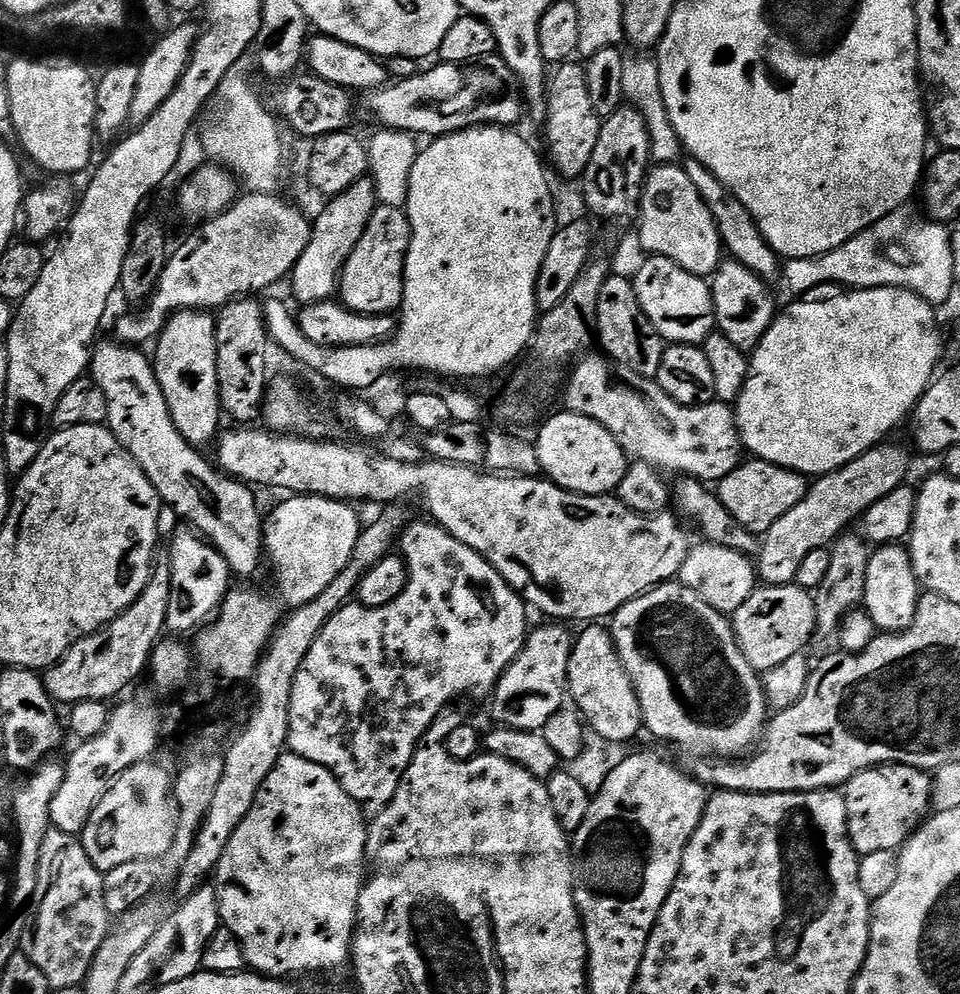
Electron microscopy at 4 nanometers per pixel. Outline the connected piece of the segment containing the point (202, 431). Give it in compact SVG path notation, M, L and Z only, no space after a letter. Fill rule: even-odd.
M208 310L176 312L156 337L154 347L158 386L162 386L162 394L166 398L170 418L174 418L174 426L178 426L178 434L182 434L182 438L191 444L211 445L222 428L216 316Z

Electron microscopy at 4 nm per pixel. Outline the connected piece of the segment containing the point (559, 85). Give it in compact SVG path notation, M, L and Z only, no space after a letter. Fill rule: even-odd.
M569 62L559 65L556 72L551 73L546 84L546 123L544 132L548 135L548 156L552 164L565 176L572 180L583 177L586 166L590 166L590 158L594 155L594 146L598 142L602 118L590 103L590 90L586 90L586 74L584 64Z

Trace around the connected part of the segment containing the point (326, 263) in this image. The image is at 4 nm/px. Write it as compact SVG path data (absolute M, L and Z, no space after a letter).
M363 178L353 183L344 193L331 197L328 205L311 221L312 233L302 258L292 267L290 281L292 292L296 295L297 305L317 304L331 300L337 295L340 287L340 275L346 266L346 258L354 254L358 238L366 230L370 218L378 207L376 183L371 178Z

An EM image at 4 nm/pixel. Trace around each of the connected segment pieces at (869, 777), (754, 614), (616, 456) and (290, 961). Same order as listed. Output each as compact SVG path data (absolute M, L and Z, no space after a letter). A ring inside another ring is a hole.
M878 764L862 770L843 789L848 815L848 837L860 854L874 850L896 852L924 823L932 808L932 778L923 768Z
M796 583L760 586L742 602L742 606L738 606L731 622L738 646L742 654L746 654L746 662L750 662L755 672L763 674L807 649L812 636L817 635L816 601L809 589L799 588Z
M560 410L544 425L539 425L540 433L534 436L538 450L538 462L541 473L553 484L568 492L576 492L580 496L606 496L615 493L626 474L630 460L625 456L622 446L598 422L585 416L579 416L567 410Z
M285 754L280 761L270 770L266 782L258 790L254 798L254 806L246 818L242 818L242 826L234 830L222 858L218 862L214 873L214 887L218 906L220 907L220 919L223 927L228 928L238 938L238 942L244 951L245 965L251 971L273 978L300 978L303 972L324 972L327 968L340 968L349 963L352 955L352 942L356 931L356 907L360 897L360 889L363 888L366 879L366 857L368 854L368 824L363 812L342 790L339 780L330 770L326 770L321 764L310 762L301 756Z

